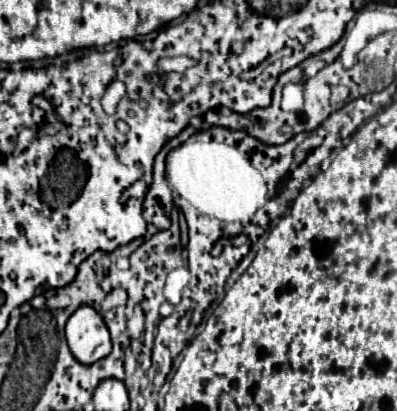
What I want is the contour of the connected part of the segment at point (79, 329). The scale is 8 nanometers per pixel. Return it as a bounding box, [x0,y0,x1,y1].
[66,305,112,365]

